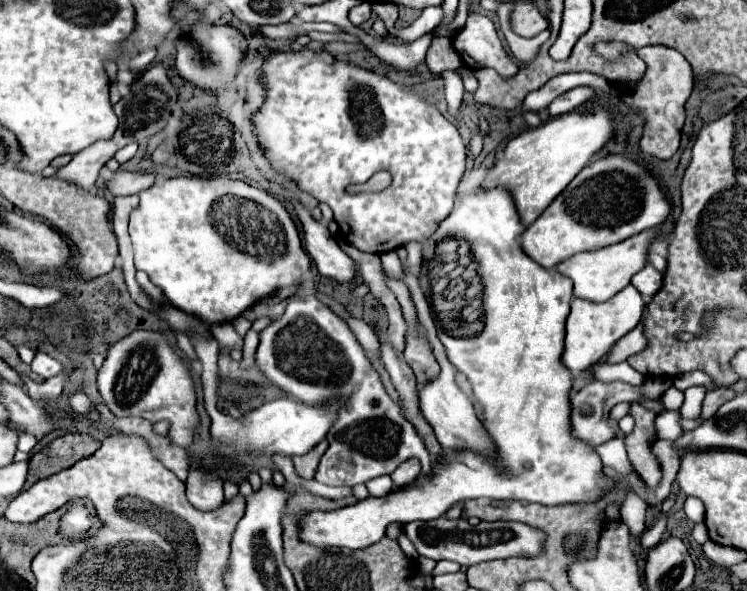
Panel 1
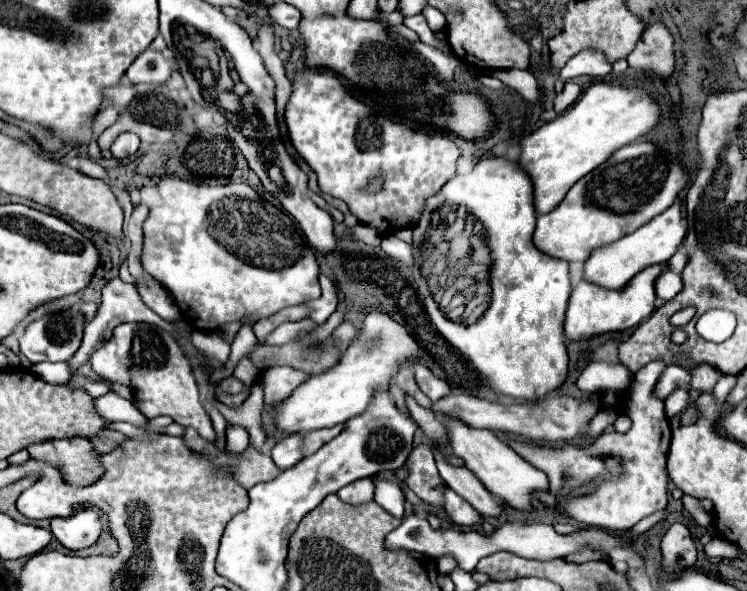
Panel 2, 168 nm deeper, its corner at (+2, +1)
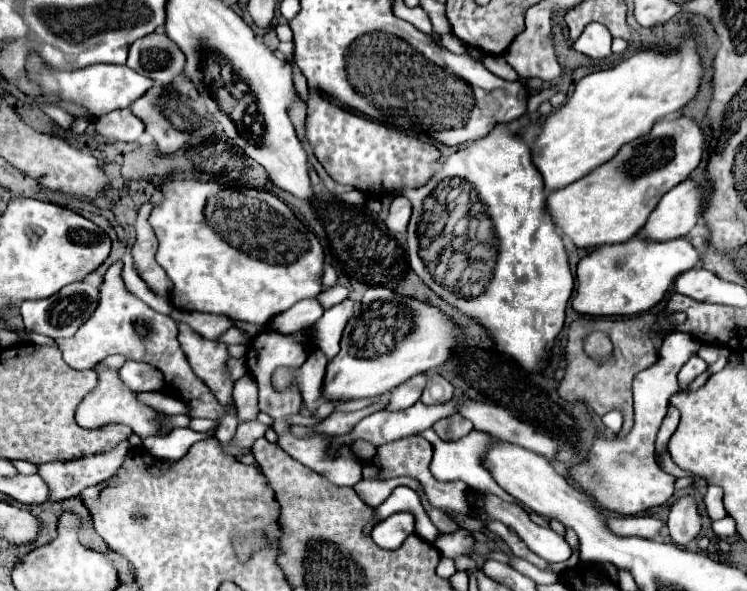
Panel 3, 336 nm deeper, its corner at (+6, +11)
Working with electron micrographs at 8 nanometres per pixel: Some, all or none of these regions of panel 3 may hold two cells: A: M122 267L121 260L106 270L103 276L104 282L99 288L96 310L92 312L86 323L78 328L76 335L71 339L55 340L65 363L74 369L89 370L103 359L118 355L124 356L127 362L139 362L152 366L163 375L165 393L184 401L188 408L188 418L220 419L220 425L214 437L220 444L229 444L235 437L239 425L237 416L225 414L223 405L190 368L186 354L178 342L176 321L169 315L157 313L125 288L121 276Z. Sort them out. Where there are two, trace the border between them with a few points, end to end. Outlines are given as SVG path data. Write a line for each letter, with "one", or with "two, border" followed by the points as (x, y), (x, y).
A: one

